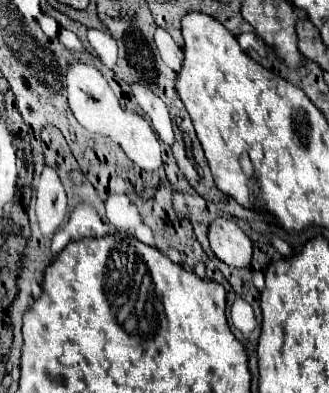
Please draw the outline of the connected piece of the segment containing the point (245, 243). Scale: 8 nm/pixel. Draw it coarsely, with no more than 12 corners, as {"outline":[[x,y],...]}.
{"outline":[[230,219],[208,229],[214,255],[230,267],[248,267],[252,241]]}

